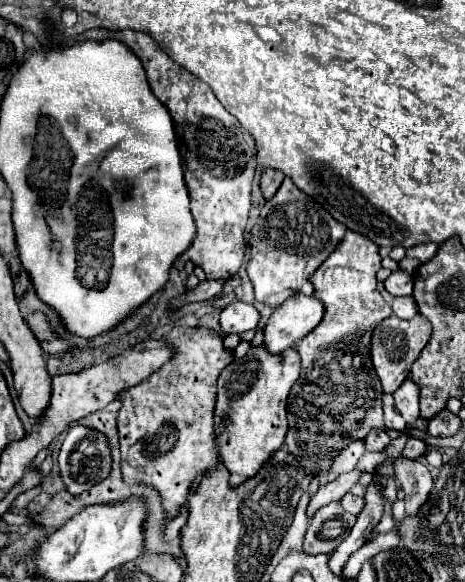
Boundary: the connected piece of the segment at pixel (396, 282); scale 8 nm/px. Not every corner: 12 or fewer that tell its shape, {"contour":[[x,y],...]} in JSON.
{"contour":[[393,272],[383,284],[393,296],[409,296],[413,276]]}

